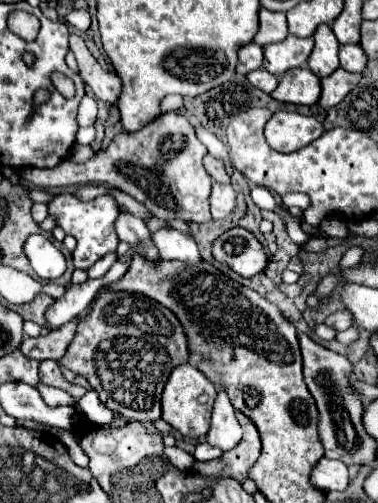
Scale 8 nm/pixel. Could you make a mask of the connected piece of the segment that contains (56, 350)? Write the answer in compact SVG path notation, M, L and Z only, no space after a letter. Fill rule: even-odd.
M71 321L69 325L63 325L61 329L55 331L47 331L39 337L27 337L21 345L21 351L25 357L29 359L53 359L59 361L65 355L65 349L69 345L69 341L73 339L73 329L77 327L77 321Z

